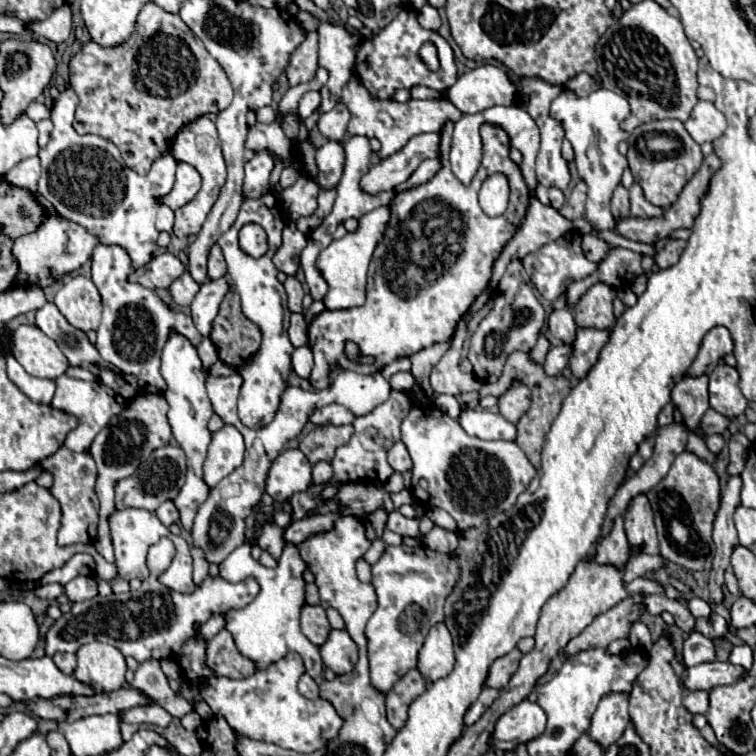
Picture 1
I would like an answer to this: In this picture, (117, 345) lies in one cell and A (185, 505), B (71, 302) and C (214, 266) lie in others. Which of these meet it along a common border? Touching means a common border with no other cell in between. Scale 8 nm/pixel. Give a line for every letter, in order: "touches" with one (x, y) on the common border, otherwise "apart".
A: touches (162, 349)
B: touches (100, 301)
C: apart

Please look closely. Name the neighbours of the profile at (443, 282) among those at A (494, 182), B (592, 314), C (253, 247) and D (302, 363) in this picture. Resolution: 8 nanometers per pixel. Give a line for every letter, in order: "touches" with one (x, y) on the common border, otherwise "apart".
A: touches (508, 197)
B: apart
C: apart
D: touches (312, 358)

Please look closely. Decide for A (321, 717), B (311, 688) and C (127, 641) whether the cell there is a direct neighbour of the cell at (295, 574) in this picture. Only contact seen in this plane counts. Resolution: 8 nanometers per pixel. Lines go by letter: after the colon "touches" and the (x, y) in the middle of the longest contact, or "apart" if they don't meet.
A: touches (283, 657)
B: touches (311, 676)
C: touches (241, 580)

